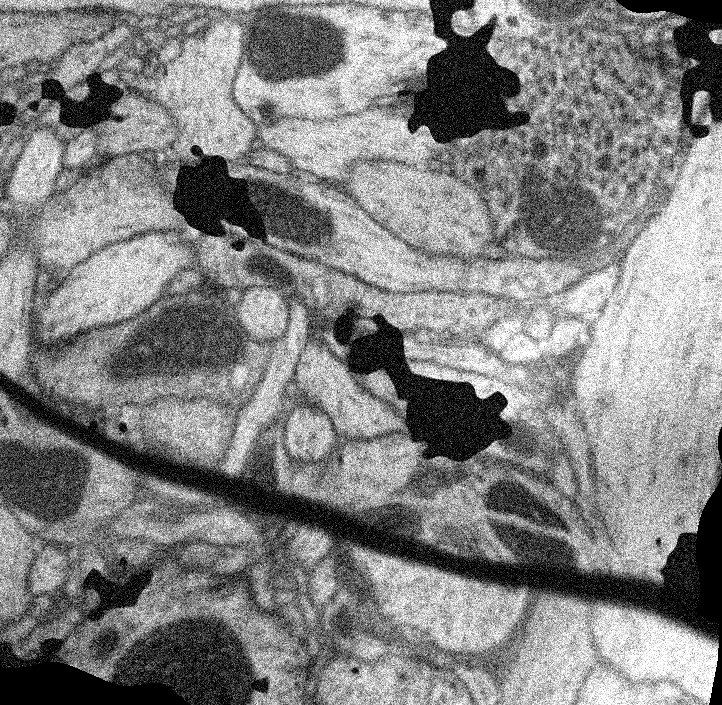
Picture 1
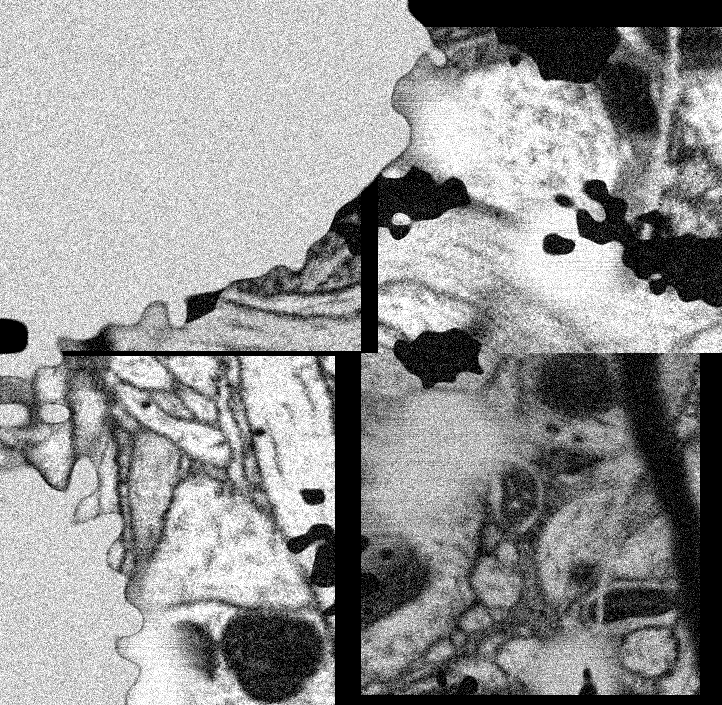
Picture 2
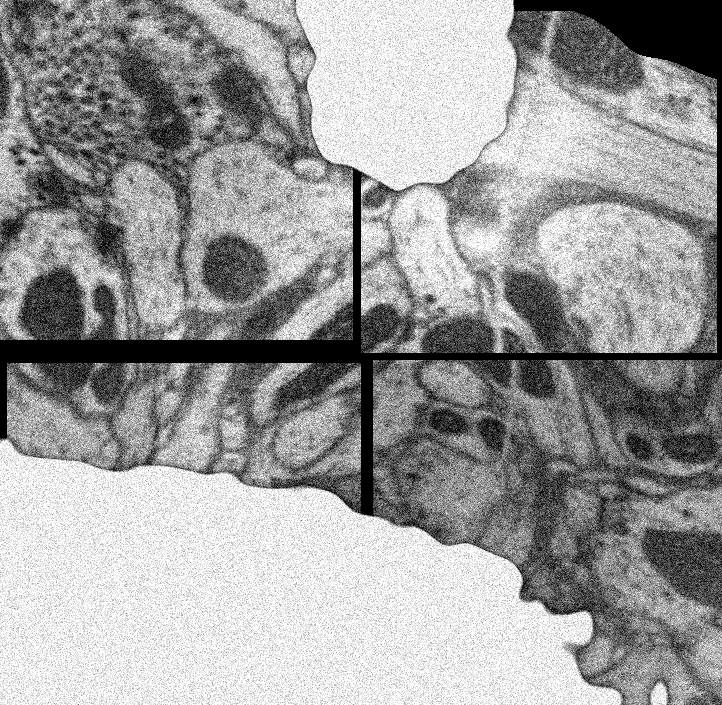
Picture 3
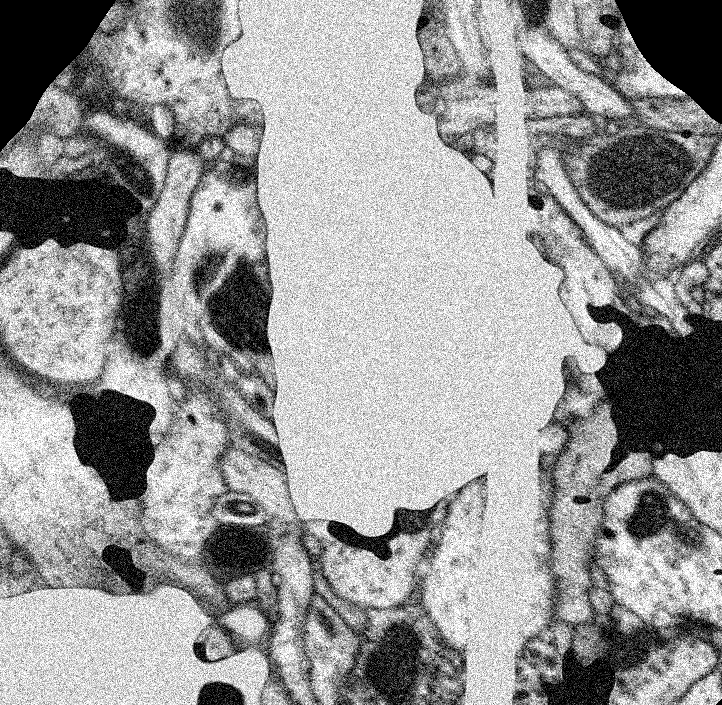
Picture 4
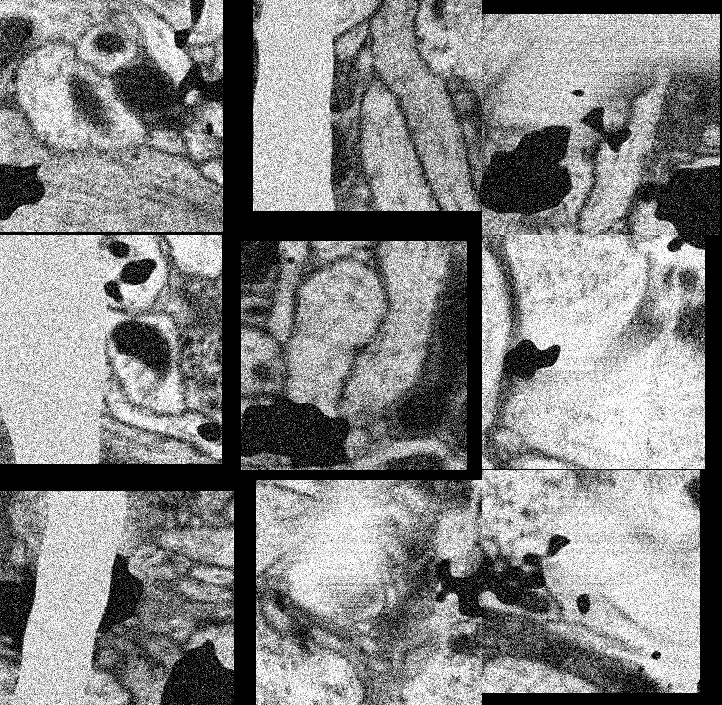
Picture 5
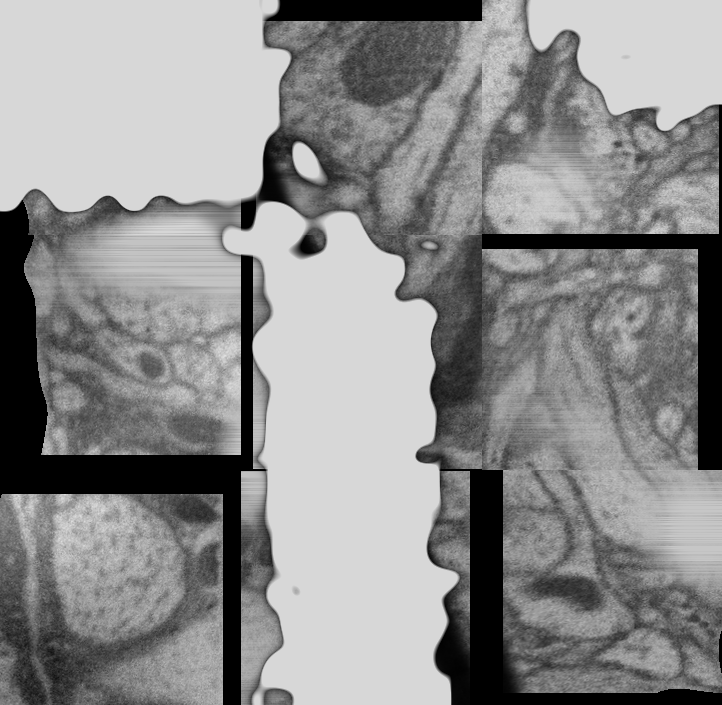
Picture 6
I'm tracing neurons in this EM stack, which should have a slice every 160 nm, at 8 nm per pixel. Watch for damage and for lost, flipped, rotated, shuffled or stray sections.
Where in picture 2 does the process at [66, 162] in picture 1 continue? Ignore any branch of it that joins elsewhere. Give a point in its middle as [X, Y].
[199, 441]

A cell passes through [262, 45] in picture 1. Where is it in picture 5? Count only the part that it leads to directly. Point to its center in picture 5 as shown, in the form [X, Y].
[475, 30]

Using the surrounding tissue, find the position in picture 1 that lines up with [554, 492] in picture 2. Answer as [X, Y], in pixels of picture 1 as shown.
[147, 487]

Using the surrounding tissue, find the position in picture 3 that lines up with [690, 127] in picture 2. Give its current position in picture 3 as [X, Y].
[475, 289]

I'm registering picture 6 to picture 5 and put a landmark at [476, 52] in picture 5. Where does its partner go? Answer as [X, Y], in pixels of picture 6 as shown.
[647, 355]

